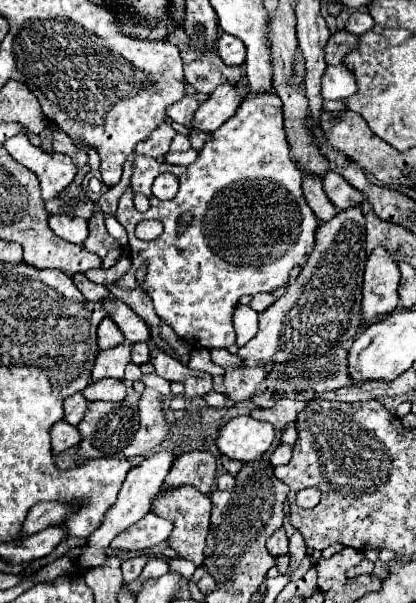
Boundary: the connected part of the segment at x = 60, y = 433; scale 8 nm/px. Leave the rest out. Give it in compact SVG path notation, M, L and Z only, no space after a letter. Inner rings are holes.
M58 421L50 433L52 433L52 451L56 455L80 443L80 431L74 425L68 425L66 421Z

